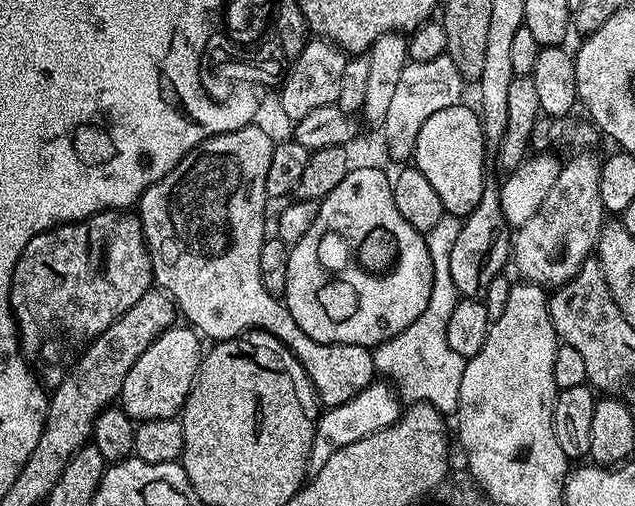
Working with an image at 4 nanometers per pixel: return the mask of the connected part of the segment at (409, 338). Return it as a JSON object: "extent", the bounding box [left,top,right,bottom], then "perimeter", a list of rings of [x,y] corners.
{"extent":[373,215,468,415],"perimeter":[[[445,215],[441,223],[437,223],[437,227],[433,227],[433,231],[426,234],[429,259],[433,263],[433,283],[429,303],[425,311],[421,311],[421,315],[417,315],[417,319],[413,319],[413,323],[405,327],[405,331],[374,346],[373,349],[376,370],[384,378],[394,382],[400,398],[408,397],[406,399],[408,402],[432,405],[444,415],[454,414],[458,410],[461,375],[465,375],[468,363],[468,358],[457,355],[457,351],[449,347],[449,339],[445,339],[449,315],[453,315],[453,307],[461,299],[453,283],[453,275],[449,273],[449,255],[453,252],[453,243],[457,243],[457,235],[462,226],[460,218]]]}

